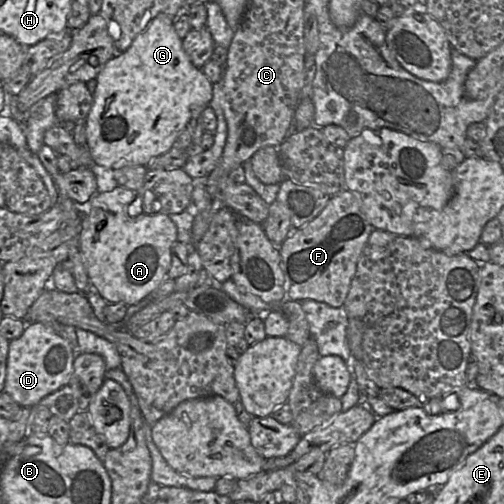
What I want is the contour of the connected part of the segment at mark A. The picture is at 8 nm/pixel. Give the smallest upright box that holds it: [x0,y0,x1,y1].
[79,185,177,305]

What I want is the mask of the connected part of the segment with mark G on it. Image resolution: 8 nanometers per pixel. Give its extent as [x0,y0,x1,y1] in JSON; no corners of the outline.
[86,14,213,169]

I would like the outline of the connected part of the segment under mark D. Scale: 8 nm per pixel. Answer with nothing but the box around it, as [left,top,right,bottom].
[4,322,76,407]

